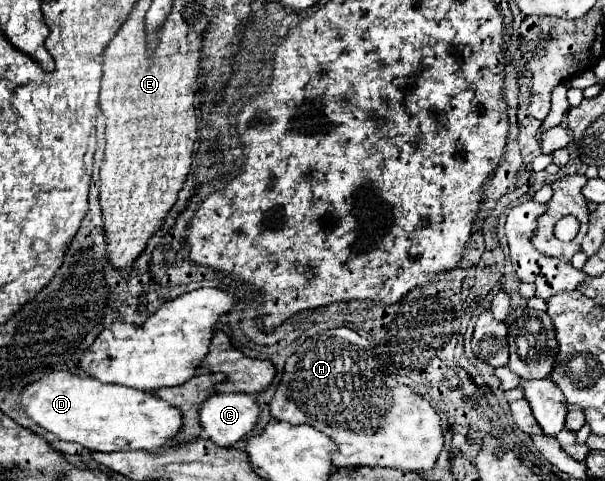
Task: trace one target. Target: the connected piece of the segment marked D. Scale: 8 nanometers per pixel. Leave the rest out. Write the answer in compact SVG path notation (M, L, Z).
M51 370L39 380L27 384L21 392L21 410L47 432L61 440L77 442L95 452L161 450L171 446L171 438L181 426L181 414L153 392L127 386L103 384L89 376L77 376L69 370Z

